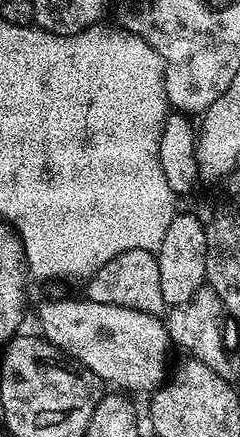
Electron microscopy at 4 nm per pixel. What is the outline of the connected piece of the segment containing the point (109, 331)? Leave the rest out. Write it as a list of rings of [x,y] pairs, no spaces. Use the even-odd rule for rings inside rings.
[[[79,299],[44,302],[38,309],[38,321],[42,324],[41,336],[119,390],[146,395],[167,380],[166,356],[172,342],[161,316]]]

